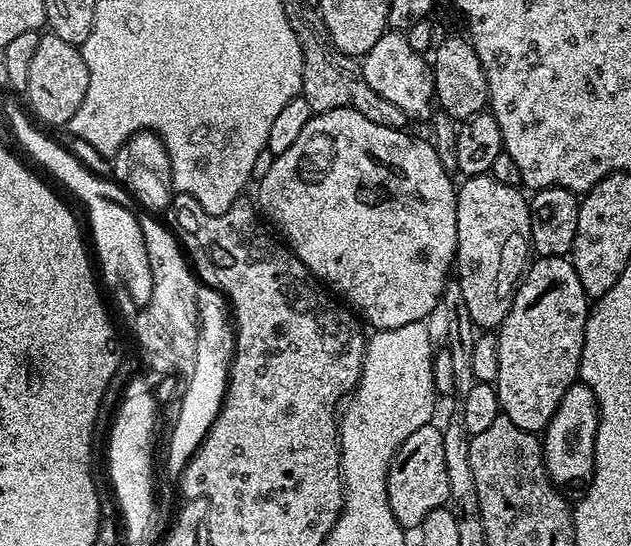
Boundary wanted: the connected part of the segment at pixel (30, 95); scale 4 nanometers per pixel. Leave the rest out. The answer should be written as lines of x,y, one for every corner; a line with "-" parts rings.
51,33
41,34
38,49
34,52
30,64
30,81
26,98
27,110
41,124
49,123
52,127
63,128
78,113
78,105
82,105
82,97
86,97
88,70
84,60
84,52
77,44
62,41
62,37

